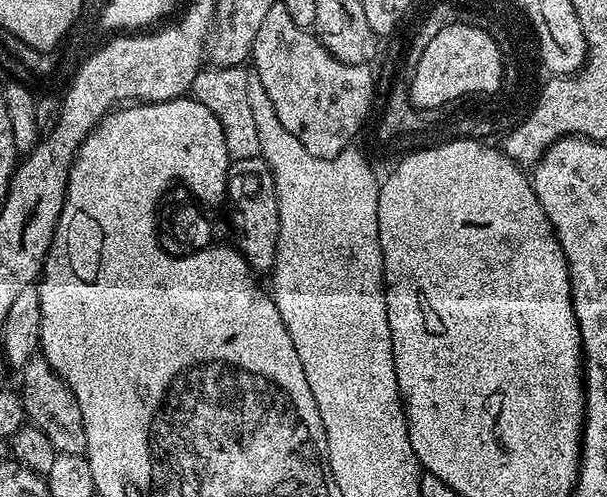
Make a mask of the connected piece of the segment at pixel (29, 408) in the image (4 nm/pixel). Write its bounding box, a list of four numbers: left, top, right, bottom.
[21,353,87,454]

